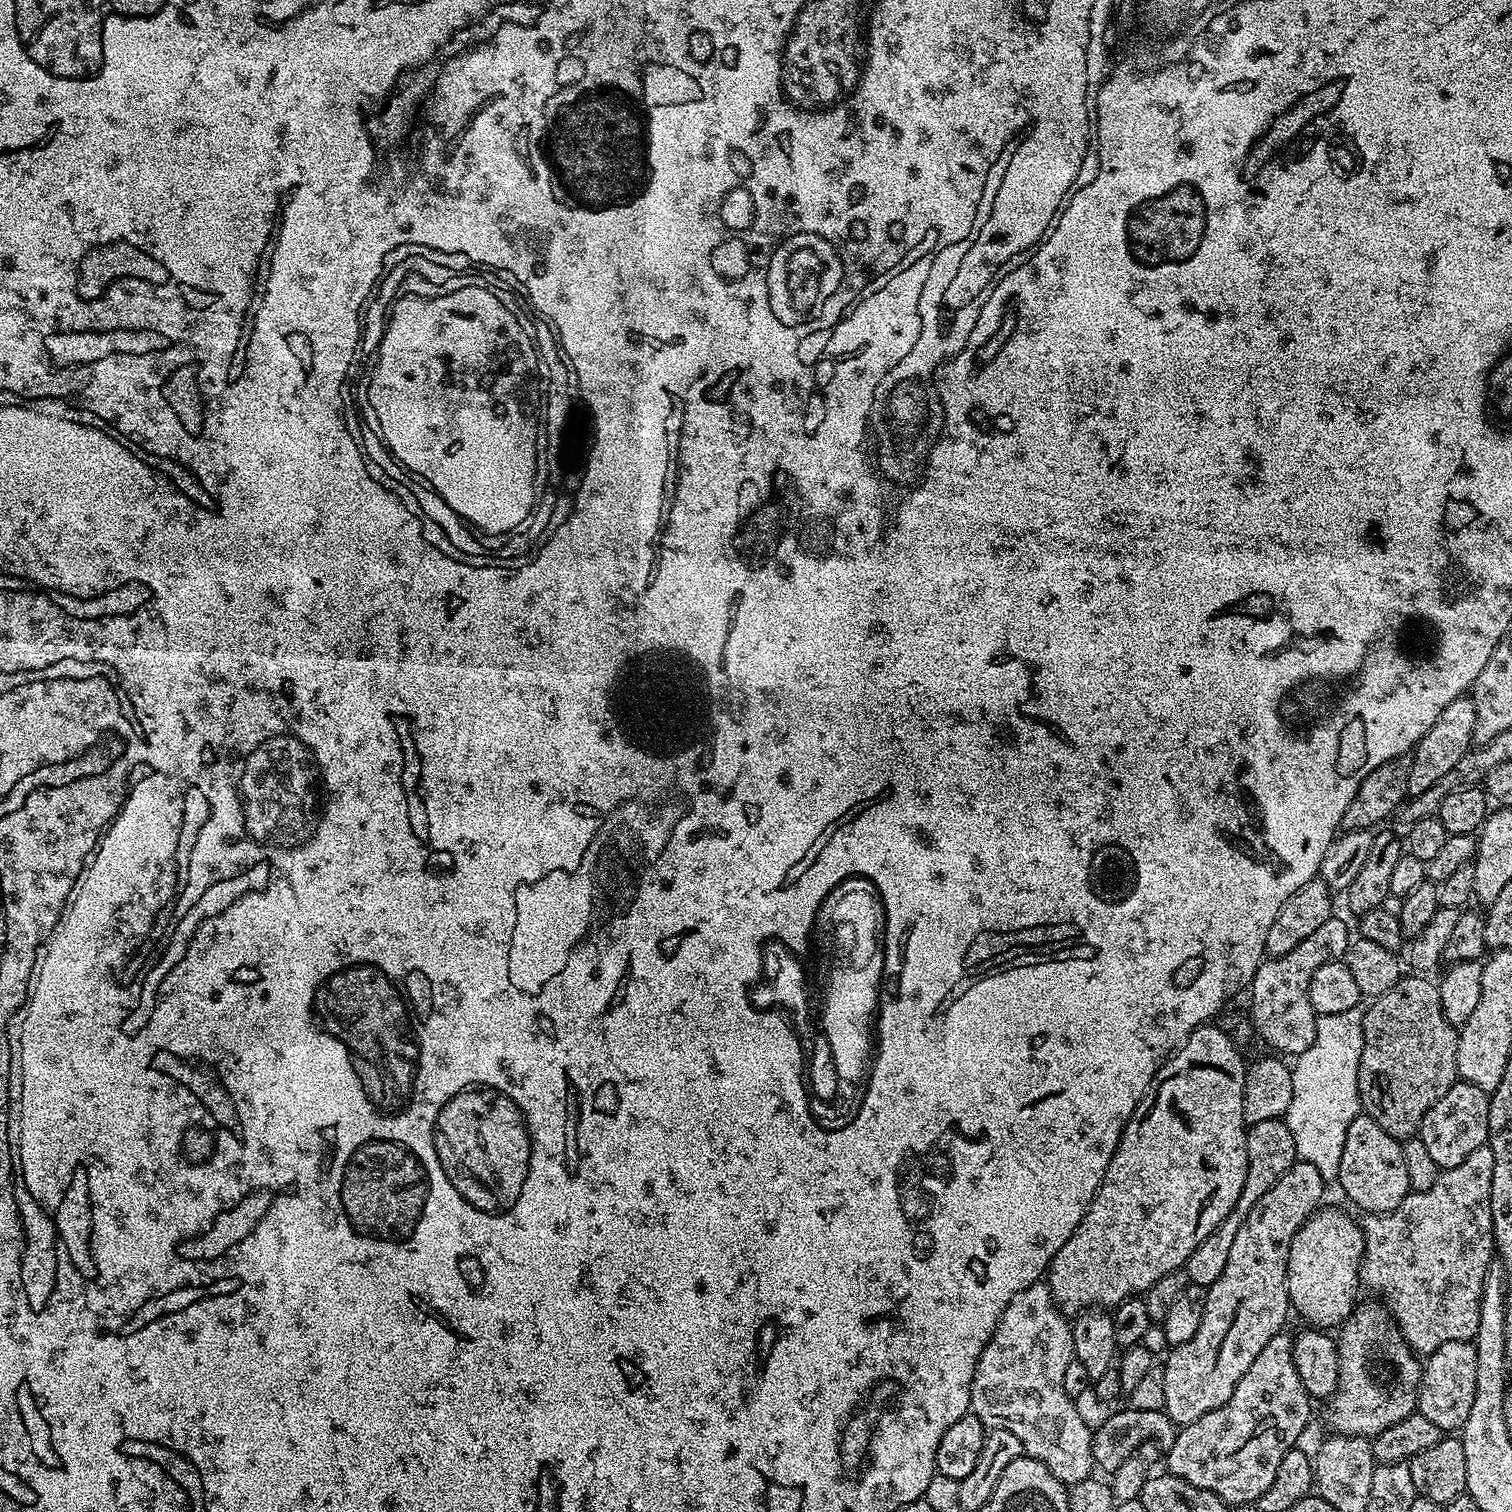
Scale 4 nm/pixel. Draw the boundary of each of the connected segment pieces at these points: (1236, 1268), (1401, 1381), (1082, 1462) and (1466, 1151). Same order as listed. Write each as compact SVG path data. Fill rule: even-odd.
M1297 1159L1295 1164L1258 1198L1254 1210L1242 1222L1242 1230L1234 1237L1234 1247L1230 1249L1230 1259L1226 1262L1226 1270L1222 1270L1222 1278L1214 1282L1208 1289L1206 1310L1202 1310L1202 1323L1198 1326L1198 1334L1190 1338L1190 1342L1177 1344L1167 1353L1168 1361L1162 1364L1164 1381L1166 1382L1166 1402L1163 1411L1172 1419L1173 1425L1183 1426L1190 1422L1198 1422L1202 1414L1222 1406L1230 1394L1234 1394L1234 1386L1250 1370L1254 1358L1262 1354L1262 1346L1270 1342L1285 1327L1290 1316L1288 1302L1288 1259L1290 1246L1294 1242L1294 1234L1312 1217L1313 1212L1321 1207L1326 1181L1310 1162Z
M1361 1303L1352 1315L1339 1325L1336 1353L1338 1354L1338 1386L1327 1401L1328 1424L1333 1433L1342 1436L1377 1436L1386 1426L1402 1422L1410 1413L1417 1411L1416 1395L1420 1389L1421 1361L1415 1352L1404 1343L1395 1323L1379 1307Z
M1041 1282L1032 1284L1026 1290L1022 1290L1016 1295L1011 1302L1006 1306L1006 1310L1002 1314L1002 1318L998 1322L998 1326L994 1330L994 1334L990 1338L988 1345L982 1350L982 1354L978 1358L978 1366L974 1370L974 1378L972 1379L972 1406L970 1409L971 1415L983 1420L985 1429L991 1430L1010 1430L1010 1434L1015 1434L1022 1442L1024 1447L1024 1455L1032 1456L1038 1462L1042 1462L1050 1470L1050 1474L1054 1474L1054 1478L1058 1478L1065 1486L1071 1486L1089 1479L1094 1472L1094 1461L1092 1459L1092 1434L1093 1429L1088 1428L1088 1424L1084 1421L1082 1413L1076 1409L1077 1401L1067 1396L1066 1389L1063 1386L1066 1366L1074 1359L1072 1355L1072 1326L1069 1317L1057 1308L1052 1291L1048 1289L1047 1283Z
M1457 1082L1426 1110L1418 1133L1426 1146L1430 1158L1434 1158L1437 1169L1457 1168L1478 1150L1478 1146L1488 1143L1488 1119L1490 1118L1489 1093L1478 1090L1478 1086Z

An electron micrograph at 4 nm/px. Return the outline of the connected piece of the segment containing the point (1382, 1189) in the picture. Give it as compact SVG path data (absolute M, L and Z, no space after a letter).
M1361 1114L1346 1130L1346 1146L1342 1146L1342 1166L1338 1185L1361 1208L1364 1214L1392 1212L1410 1191L1410 1174L1406 1174L1406 1158L1402 1158L1401 1141L1396 1140L1374 1118Z

